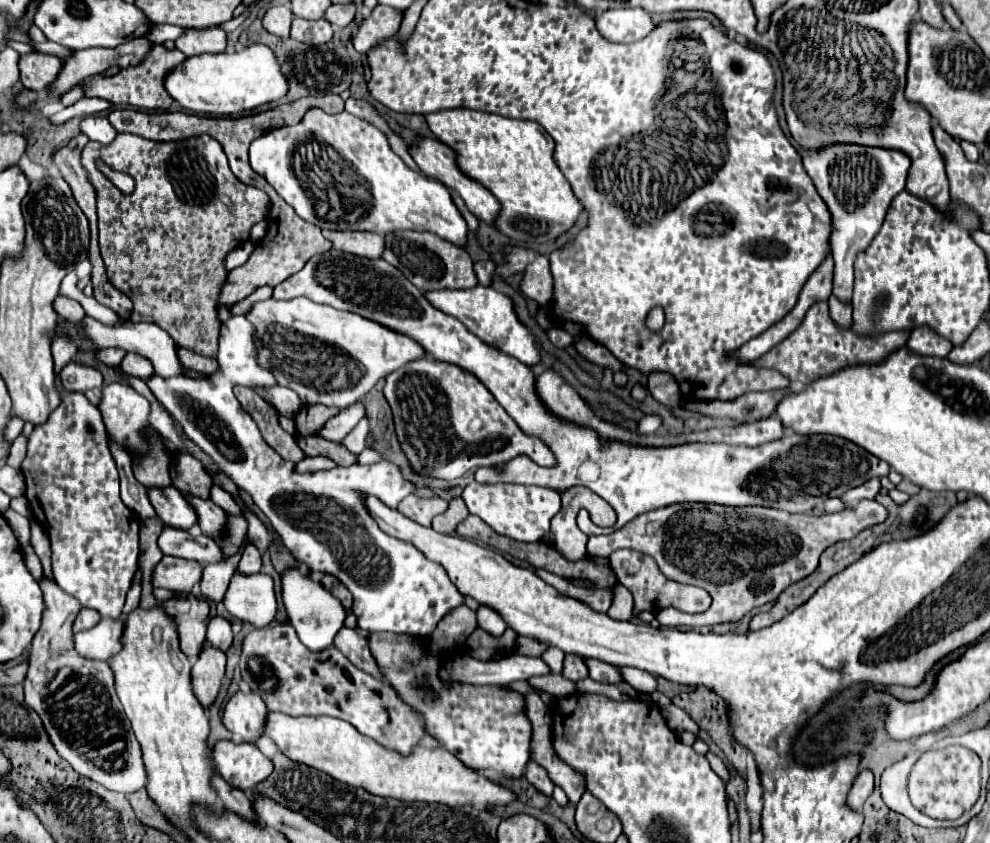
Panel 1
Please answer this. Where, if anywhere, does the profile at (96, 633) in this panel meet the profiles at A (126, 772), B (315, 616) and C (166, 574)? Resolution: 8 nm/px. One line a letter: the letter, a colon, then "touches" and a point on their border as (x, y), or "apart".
A: touches (81, 655)
B: apart
C: apart

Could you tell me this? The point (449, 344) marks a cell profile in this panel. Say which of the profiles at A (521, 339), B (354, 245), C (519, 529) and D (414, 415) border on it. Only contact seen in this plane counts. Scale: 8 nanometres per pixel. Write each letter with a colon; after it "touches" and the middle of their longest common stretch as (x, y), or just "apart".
A: touches (474, 333)
B: touches (356, 255)
C: touches (518, 483)
D: touches (508, 414)

